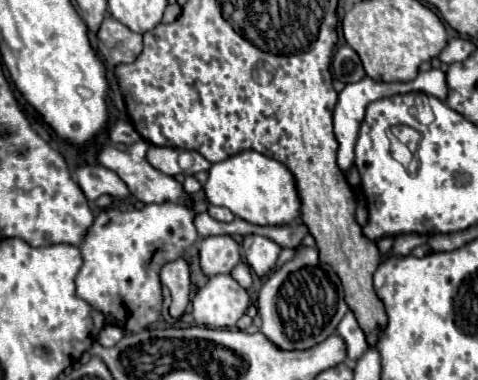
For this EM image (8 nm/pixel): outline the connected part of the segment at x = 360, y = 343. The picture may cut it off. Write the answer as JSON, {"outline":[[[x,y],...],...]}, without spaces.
{"outline":[[[347,311],[347,315],[341,319],[341,323],[337,327],[337,333],[345,339],[345,343],[347,343],[347,357],[351,361],[357,361],[365,353],[365,349],[369,347],[369,343],[365,339],[365,333],[359,327],[353,311]]]}

